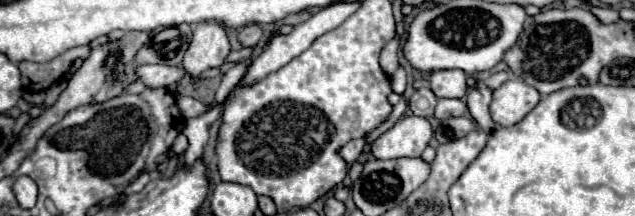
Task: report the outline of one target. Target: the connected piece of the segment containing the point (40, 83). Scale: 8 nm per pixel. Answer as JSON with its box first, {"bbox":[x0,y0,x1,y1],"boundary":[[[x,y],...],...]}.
{"bbox":[19,46,89,92],"boundary":[[[81,46],[81,48],[73,48],[63,52],[61,56],[45,62],[45,64],[37,64],[37,62],[19,62],[19,70],[21,70],[21,80],[23,80],[23,88],[27,92],[41,92],[47,90],[49,86],[53,86],[59,78],[63,78],[73,60],[77,58],[87,58],[89,48]]]}

